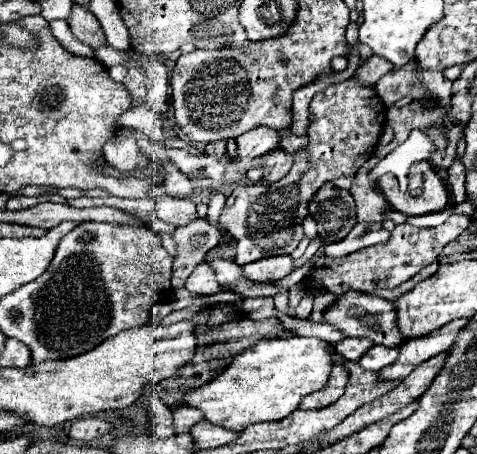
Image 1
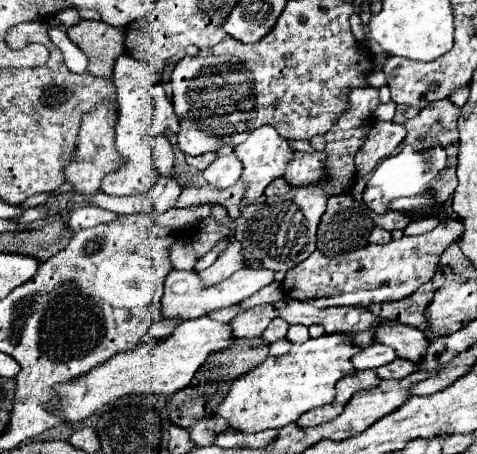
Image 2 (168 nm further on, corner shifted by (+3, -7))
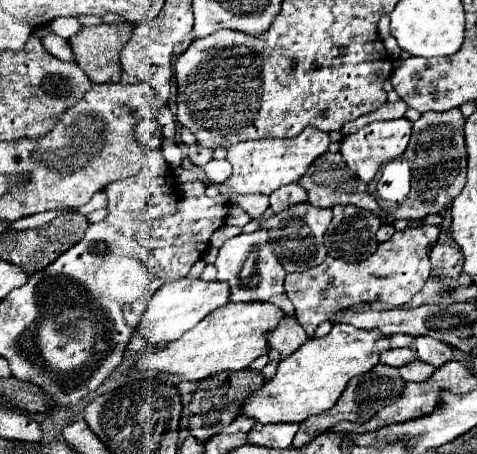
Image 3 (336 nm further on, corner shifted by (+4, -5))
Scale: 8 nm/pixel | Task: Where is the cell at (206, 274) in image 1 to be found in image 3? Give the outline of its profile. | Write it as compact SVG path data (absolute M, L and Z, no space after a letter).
M258 229L254 233L246 233L246 235L242 233L242 235L228 239L220 247L214 267L218 269L216 279L226 281L230 285L232 301L272 301L272 305L280 305L280 309L294 315L294 307L286 299L284 287L282 287L286 271L278 263L276 255L272 253L264 229Z

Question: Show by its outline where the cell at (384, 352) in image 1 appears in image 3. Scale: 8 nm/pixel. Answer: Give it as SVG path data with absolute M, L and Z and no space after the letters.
M412 361L412 365L402 365L398 369L400 377L404 377L404 381L426 381L430 375L432 375L434 367L428 365L428 363L422 363L422 361Z

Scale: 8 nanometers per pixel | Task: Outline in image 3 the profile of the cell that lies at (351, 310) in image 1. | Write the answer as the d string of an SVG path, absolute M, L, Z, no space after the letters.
M414 337L414 341L410 343L410 349L416 353L416 357L424 363L430 363L434 367L444 365L446 361L452 359L452 347L446 343L440 343L432 337Z

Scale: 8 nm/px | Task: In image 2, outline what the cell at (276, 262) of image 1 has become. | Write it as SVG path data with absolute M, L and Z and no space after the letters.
M249 267L245 271L233 273L229 279L223 279L221 283L207 287L201 283L199 275L195 271L171 271L165 279L165 295L161 299L161 315L163 319L177 319L177 321L189 321L199 319L203 315L209 315L211 311L237 305L251 297L261 287L269 285L273 281L273 271L265 271L263 267Z

